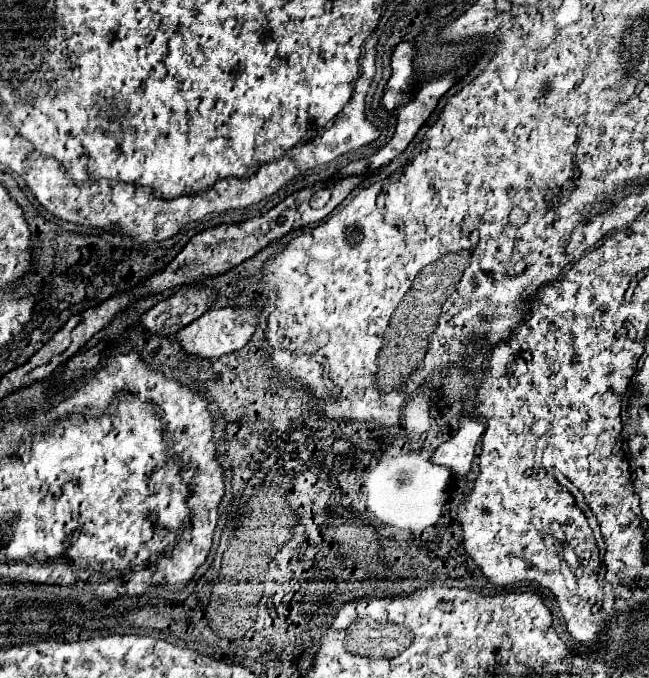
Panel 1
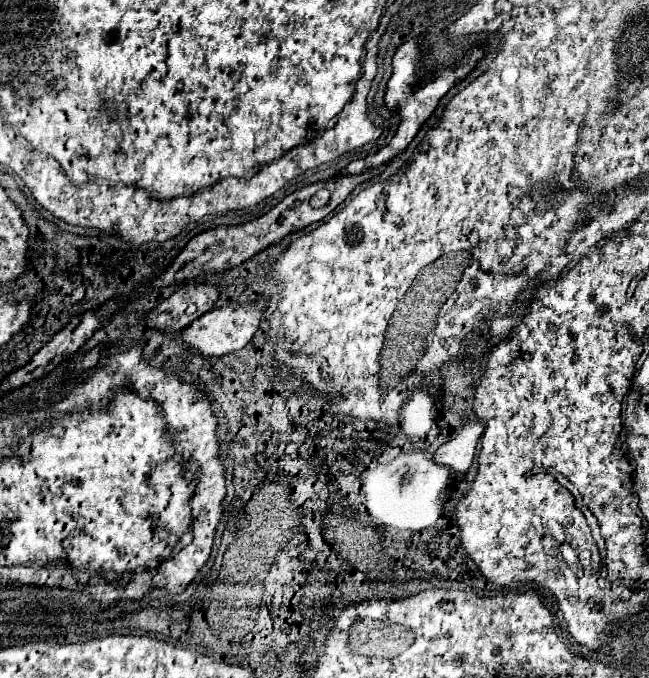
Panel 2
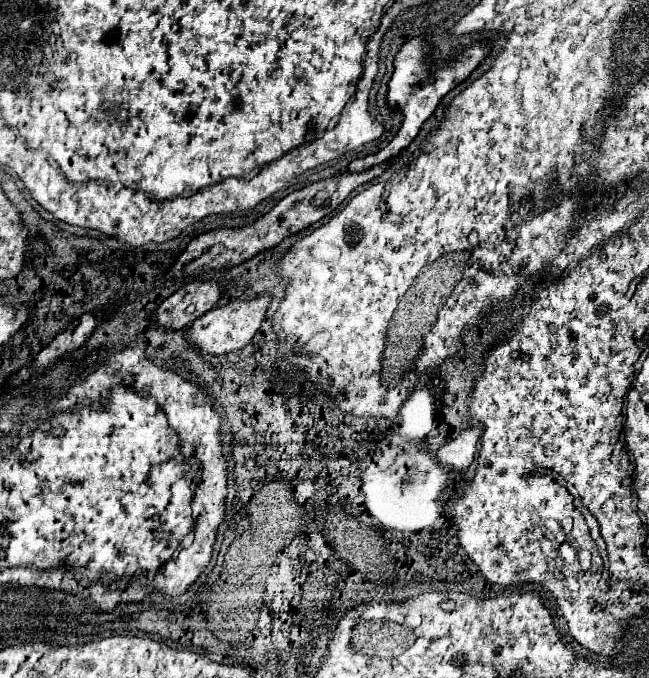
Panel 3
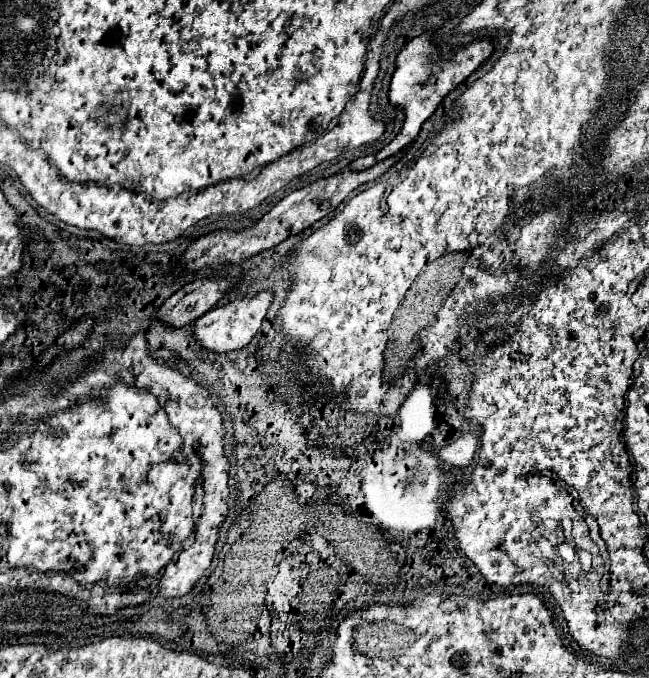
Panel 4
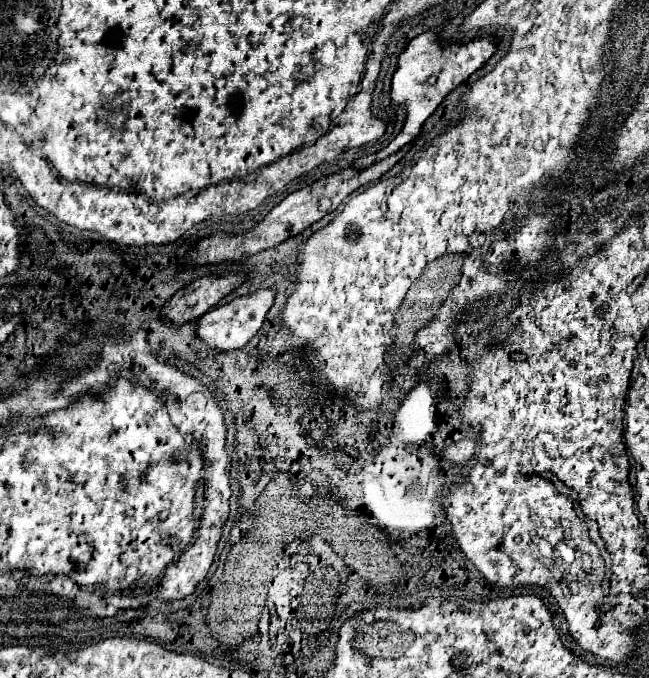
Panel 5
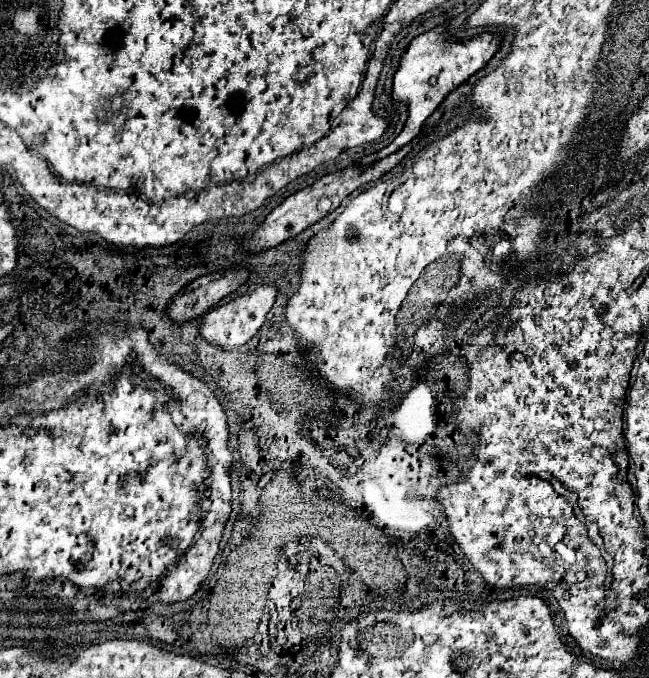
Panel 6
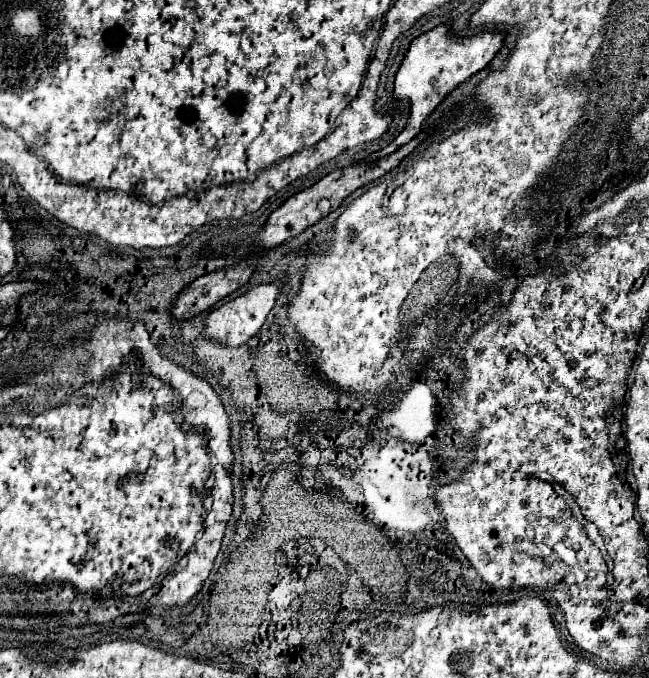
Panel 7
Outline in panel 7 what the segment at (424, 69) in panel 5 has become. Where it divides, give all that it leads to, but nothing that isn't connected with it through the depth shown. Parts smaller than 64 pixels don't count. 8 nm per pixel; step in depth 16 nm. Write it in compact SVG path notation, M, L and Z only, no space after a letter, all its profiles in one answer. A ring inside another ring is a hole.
M438 26L418 38L412 40L408 52L402 58L400 70L396 72L394 78L394 98L396 100L410 100L410 118L406 128L394 139L392 143L380 150L376 157L380 159L390 155L402 144L410 142L412 136L416 136L422 131L423 122L434 112L434 108L444 100L448 92L452 92L458 84L468 80L472 74L482 70L494 54L502 46L502 34L492 34L492 32L482 32L472 38L450 38L448 28Z

